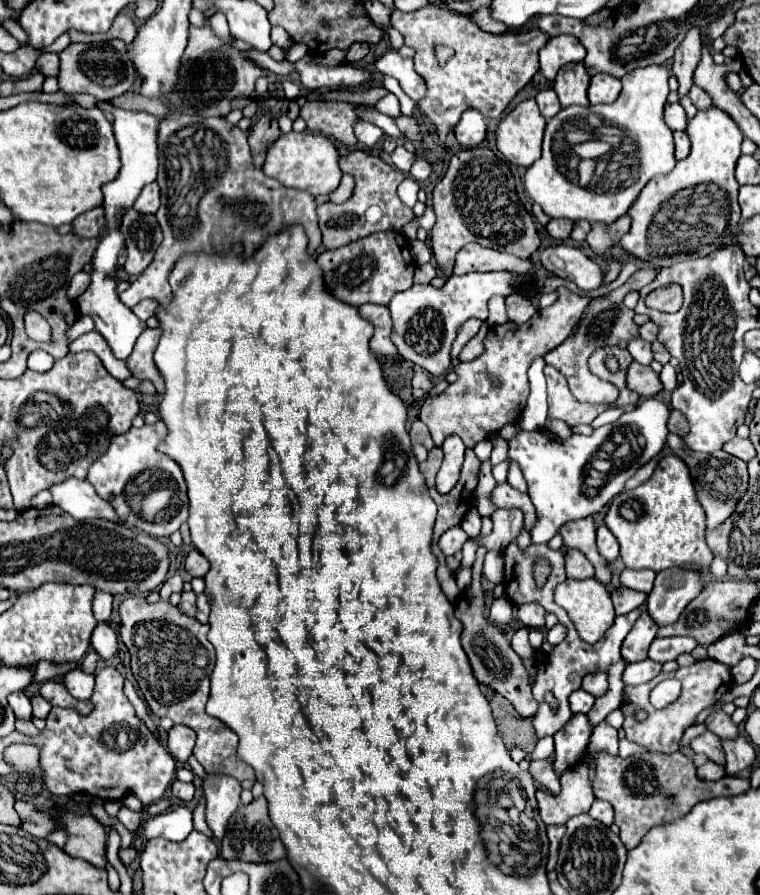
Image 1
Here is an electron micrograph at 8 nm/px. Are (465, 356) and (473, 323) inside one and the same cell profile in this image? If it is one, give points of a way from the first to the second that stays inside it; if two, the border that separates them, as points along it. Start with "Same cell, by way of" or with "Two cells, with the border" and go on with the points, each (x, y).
Two cells, with the border (458, 359), (463, 346), (477, 335), (481, 326), (485, 323)

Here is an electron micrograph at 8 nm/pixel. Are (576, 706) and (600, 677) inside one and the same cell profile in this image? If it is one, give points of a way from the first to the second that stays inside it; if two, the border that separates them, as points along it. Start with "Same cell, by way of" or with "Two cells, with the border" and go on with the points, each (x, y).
Two cells, with the border (580, 689), (585, 690), (585, 692), (588, 692), (589, 694), (591, 694), (592, 697), (595, 698)

